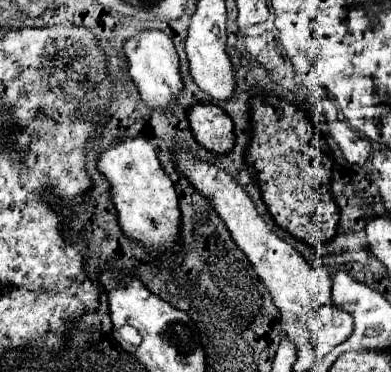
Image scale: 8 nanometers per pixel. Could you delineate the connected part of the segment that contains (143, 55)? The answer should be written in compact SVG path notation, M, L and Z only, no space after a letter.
M143 28L135 32L131 38L127 38L123 48L129 62L129 76L135 82L141 100L153 108L169 108L183 86L179 76L179 56L175 52L171 36L157 28Z

